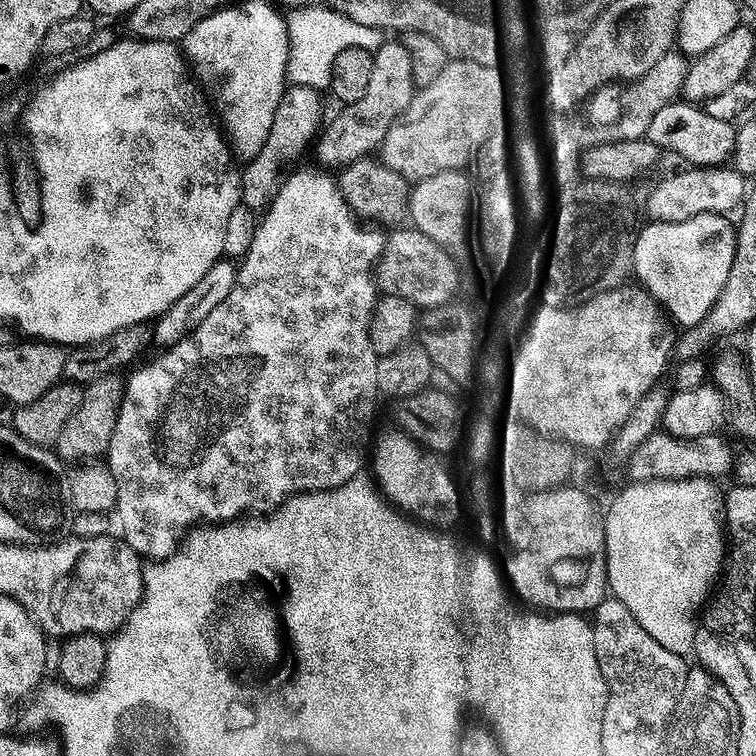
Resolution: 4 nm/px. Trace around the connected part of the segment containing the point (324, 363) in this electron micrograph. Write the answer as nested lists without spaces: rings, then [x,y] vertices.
[[[317,167],[300,168],[289,176],[287,173],[279,181],[267,208],[259,213],[260,221],[248,240],[244,261],[239,261],[236,281],[230,294],[226,294],[226,298],[222,298],[222,302],[218,302],[218,306],[214,306],[214,310],[210,310],[210,314],[206,314],[206,318],[198,322],[194,331],[169,343],[165,347],[168,349],[161,356],[154,357],[149,364],[144,364],[141,368],[133,367],[127,373],[128,381],[123,381],[120,407],[116,409],[114,430],[110,434],[106,453],[106,467],[110,474],[114,474],[114,486],[118,486],[114,516],[120,519],[119,535],[145,561],[155,562],[173,556],[181,540],[197,526],[215,526],[229,520],[239,520],[249,514],[267,514],[282,507],[291,496],[297,496],[299,492],[321,492],[357,479],[361,475],[360,467],[363,464],[365,467],[366,445],[369,443],[368,427],[371,426],[372,415],[376,412],[376,396],[378,397],[378,354],[370,342],[368,327],[372,307],[378,299],[374,269],[386,238],[382,232],[380,234],[372,229],[375,227],[358,219],[340,192],[339,183],[333,177],[331,180],[323,172],[323,167]]]

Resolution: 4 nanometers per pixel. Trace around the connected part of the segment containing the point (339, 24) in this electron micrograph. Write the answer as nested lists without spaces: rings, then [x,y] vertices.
[[[321,6],[321,8],[296,8],[287,13],[288,25],[288,74],[287,79],[293,85],[305,88],[324,90],[329,87],[332,78],[332,63],[342,50],[347,48],[361,48],[370,54],[375,52],[382,43],[381,29],[362,26],[346,14],[336,12],[334,9]]]

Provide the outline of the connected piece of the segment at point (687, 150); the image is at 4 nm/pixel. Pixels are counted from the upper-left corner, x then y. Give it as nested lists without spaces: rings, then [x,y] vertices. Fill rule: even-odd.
[[[677,98],[655,114],[646,138],[654,142],[654,146],[658,146],[665,153],[673,152],[674,155],[681,156],[686,162],[685,165],[720,166],[731,157],[734,124],[730,120],[713,118],[699,103],[685,102]]]

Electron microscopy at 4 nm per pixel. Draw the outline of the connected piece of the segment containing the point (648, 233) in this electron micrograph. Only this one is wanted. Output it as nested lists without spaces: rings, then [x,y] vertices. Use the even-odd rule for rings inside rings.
[[[715,212],[698,214],[682,222],[648,222],[636,238],[635,279],[660,301],[681,329],[692,328],[707,319],[730,278],[738,228],[728,220],[731,219],[727,215]]]

